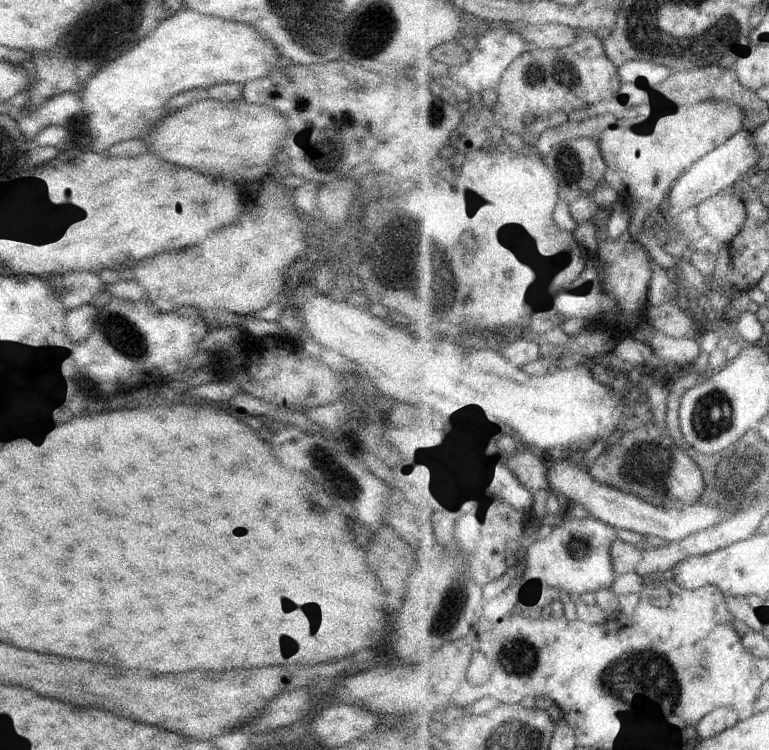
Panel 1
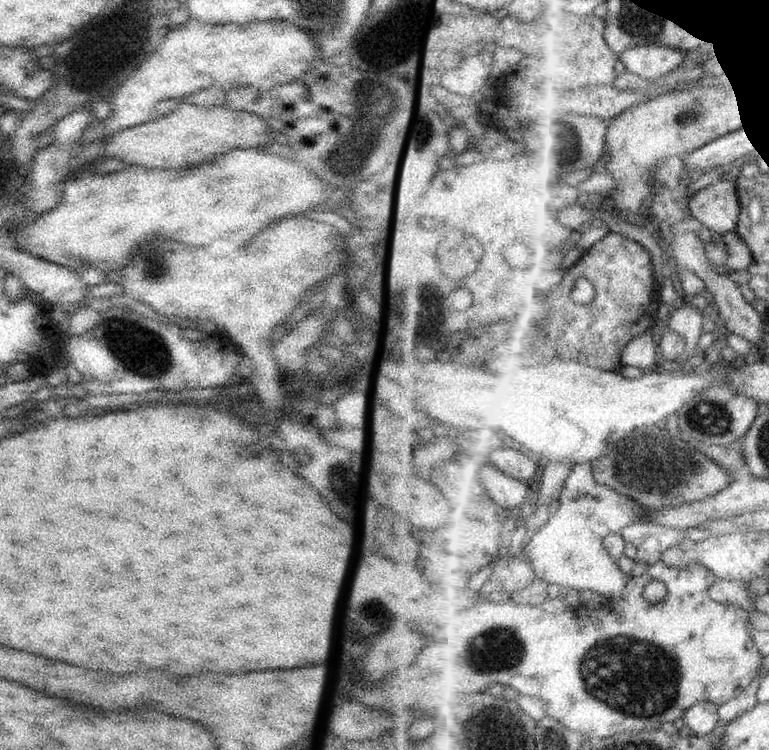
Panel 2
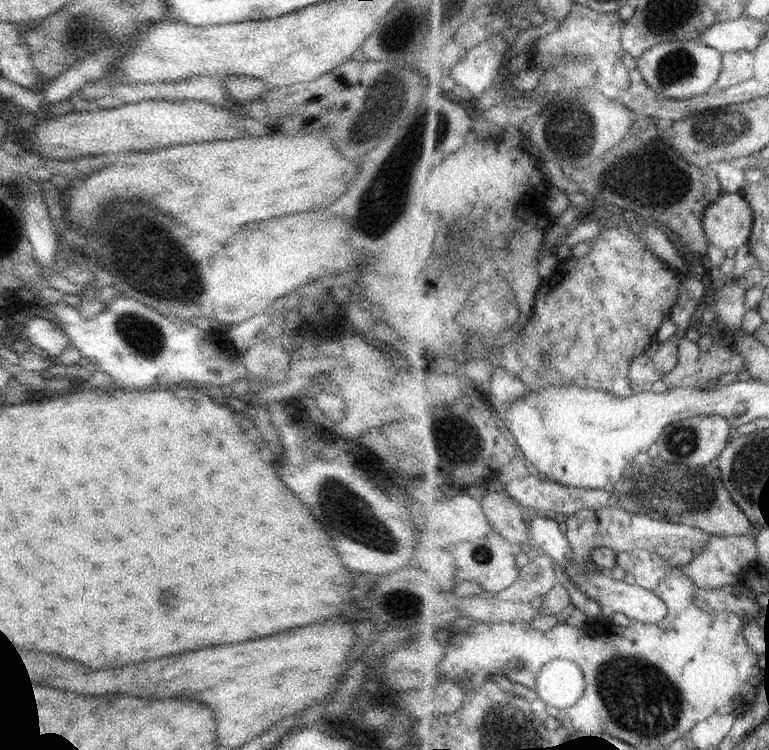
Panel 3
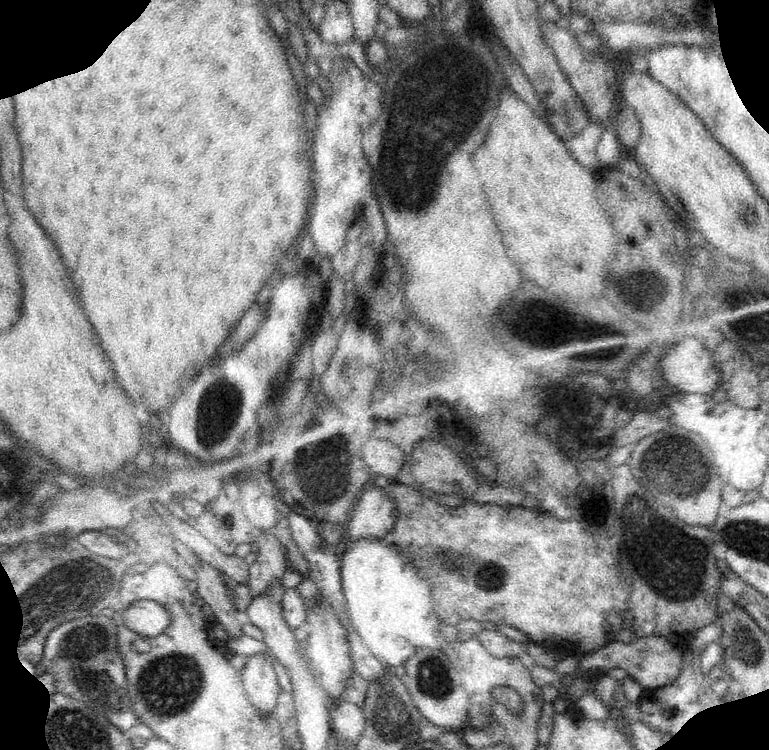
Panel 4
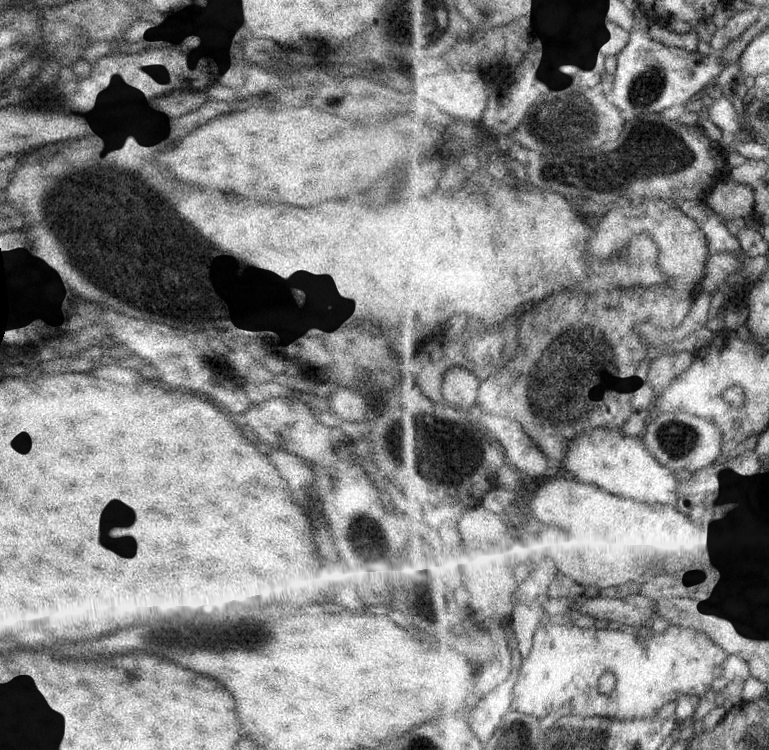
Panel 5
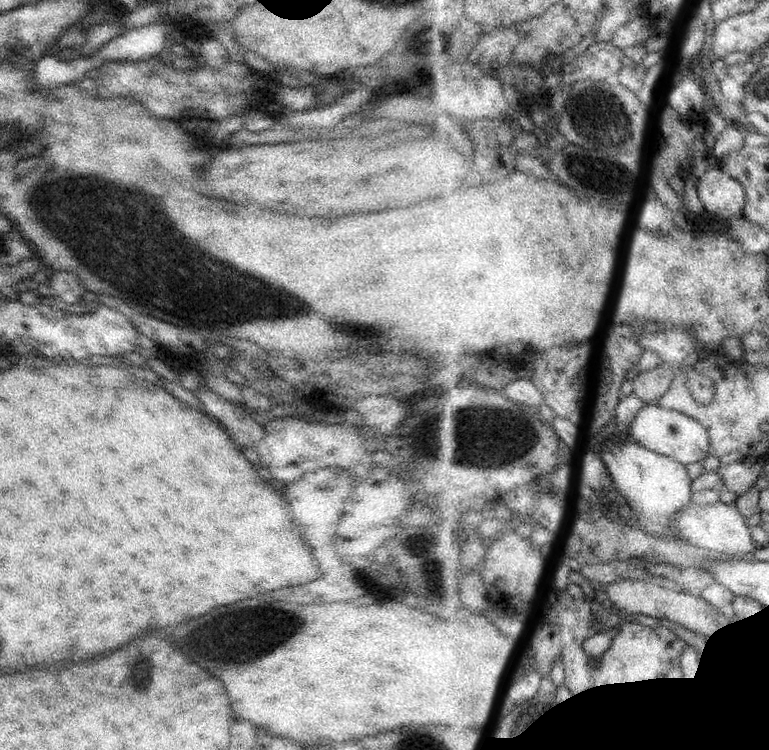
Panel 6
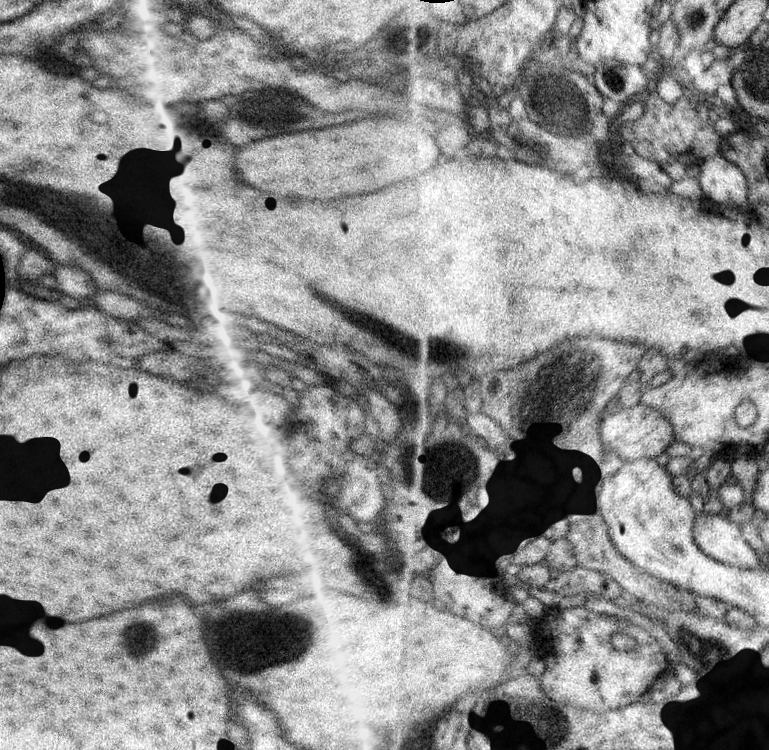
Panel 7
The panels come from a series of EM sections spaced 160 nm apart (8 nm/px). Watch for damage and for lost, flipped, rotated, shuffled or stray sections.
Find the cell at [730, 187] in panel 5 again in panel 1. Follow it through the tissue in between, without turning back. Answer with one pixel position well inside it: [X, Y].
[725, 215]

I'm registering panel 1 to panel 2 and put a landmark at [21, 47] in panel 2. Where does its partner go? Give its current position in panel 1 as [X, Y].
[15, 38]

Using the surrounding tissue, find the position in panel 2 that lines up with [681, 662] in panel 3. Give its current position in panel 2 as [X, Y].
[671, 642]

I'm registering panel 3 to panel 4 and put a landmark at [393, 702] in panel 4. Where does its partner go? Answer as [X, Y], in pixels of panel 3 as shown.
[683, 489]

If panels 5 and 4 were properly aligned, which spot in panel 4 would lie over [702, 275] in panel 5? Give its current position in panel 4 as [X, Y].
[578, 652]

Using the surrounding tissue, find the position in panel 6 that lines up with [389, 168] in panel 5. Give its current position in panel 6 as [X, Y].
[416, 183]

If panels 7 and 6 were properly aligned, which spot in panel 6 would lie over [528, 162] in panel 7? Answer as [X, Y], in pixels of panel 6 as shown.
[571, 179]

